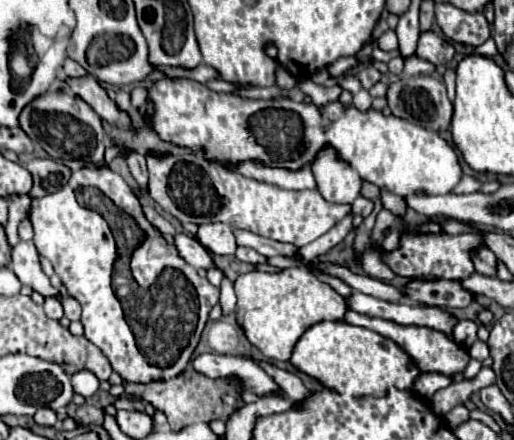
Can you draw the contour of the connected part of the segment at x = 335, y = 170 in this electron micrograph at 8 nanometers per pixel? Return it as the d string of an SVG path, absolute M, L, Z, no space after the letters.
M324 146L312 162L312 172L320 194L328 202L352 204L360 196L362 178L358 170L338 156L332 146Z

